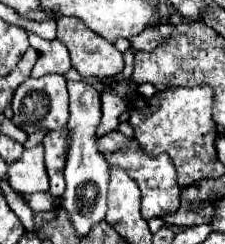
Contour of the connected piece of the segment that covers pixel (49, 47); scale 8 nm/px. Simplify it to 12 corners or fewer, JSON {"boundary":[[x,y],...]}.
{"boundary":[[29,35],[39,51],[33,77],[65,75],[71,69],[69,51],[59,39]]}

